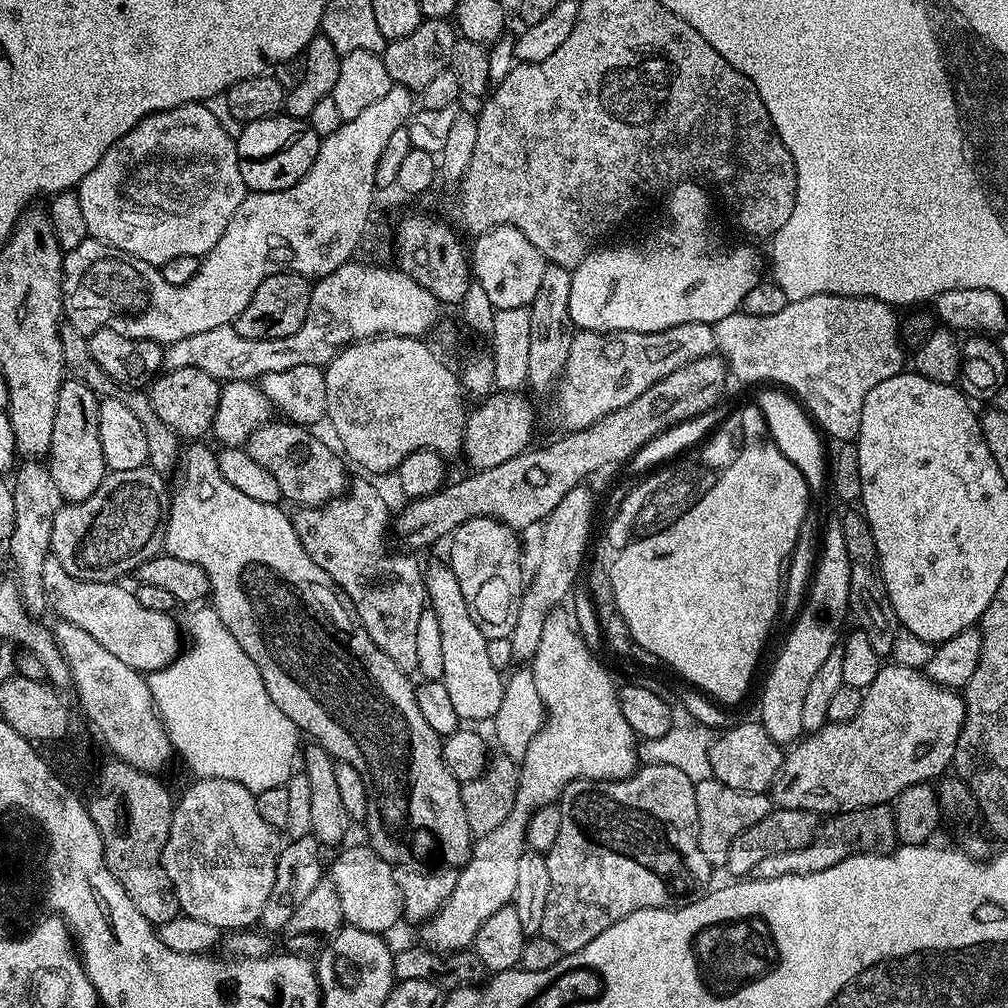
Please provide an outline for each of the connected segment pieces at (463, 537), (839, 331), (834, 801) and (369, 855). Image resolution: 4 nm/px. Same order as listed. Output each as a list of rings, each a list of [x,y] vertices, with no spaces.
[[[471,516],[466,522],[457,526],[450,537],[452,549],[446,557],[447,563],[454,570],[454,578],[458,578],[458,586],[462,586],[462,598],[466,598],[466,606],[470,606],[470,618],[474,618],[474,626],[482,630],[487,640],[511,637],[514,622],[518,619],[518,606],[522,606],[526,572],[524,576],[524,568],[520,565],[520,544],[516,541],[516,536],[517,533],[500,520]]]
[[[814,294],[801,300],[794,300],[788,303],[785,308],[778,310],[778,314],[769,316],[751,316],[742,310],[722,318],[715,324],[716,347],[719,355],[724,357],[725,365],[733,377],[745,380],[748,384],[763,385],[767,382],[772,386],[779,386],[787,390],[807,409],[812,420],[833,440],[855,441],[856,435],[860,432],[860,419],[862,418],[862,406],[866,402],[866,394],[878,386],[878,382],[886,382],[886,378],[894,378],[899,372],[906,368],[906,349],[900,343],[900,320],[896,316],[897,309],[893,305],[875,300],[869,296],[835,296],[834,294]]]
[[[888,662],[878,670],[878,678],[874,678],[871,686],[863,689],[863,694],[862,706],[858,706],[858,714],[854,714],[854,718],[850,718],[850,722],[842,722],[841,724],[829,722],[825,724],[818,731],[805,735],[791,749],[793,752],[789,751],[785,755],[784,764],[778,770],[770,789],[770,799],[776,808],[806,810],[817,814],[835,814],[837,812],[853,812],[859,808],[869,808],[879,804],[891,805],[896,797],[901,796],[910,786],[935,781],[937,778],[943,777],[952,768],[952,759],[958,746],[958,734],[964,725],[964,697],[959,691],[943,688],[941,684],[935,684],[919,668],[907,668],[895,662]]]
[[[361,842],[353,848],[347,848],[343,849],[344,861],[334,861],[332,868],[330,864],[330,879],[338,890],[338,899],[342,902],[345,921],[353,928],[388,934],[396,923],[401,923],[404,910],[400,891],[396,885],[397,873],[393,865],[386,863],[367,843]]]

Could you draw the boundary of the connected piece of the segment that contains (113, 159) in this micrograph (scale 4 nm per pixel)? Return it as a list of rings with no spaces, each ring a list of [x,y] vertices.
[[[197,102],[183,104],[165,112],[150,114],[142,122],[138,122],[138,126],[134,126],[134,130],[130,130],[125,136],[118,138],[118,142],[114,142],[114,146],[110,146],[110,150],[106,150],[106,154],[102,154],[102,162],[98,162],[98,166],[94,166],[94,170],[90,170],[90,174],[86,174],[86,178],[82,178],[82,182],[78,186],[78,195],[82,202],[82,215],[91,239],[101,240],[104,244],[114,246],[134,258],[142,258],[142,262],[157,266],[170,262],[170,258],[182,258],[182,254],[201,258],[207,256],[208,251],[218,242],[218,238],[222,238],[226,226],[230,226],[230,218],[234,218],[238,206],[242,206],[245,196],[250,191],[242,182],[242,170],[238,166],[238,154],[233,133],[228,133],[220,125],[219,118],[208,107],[207,103]]]

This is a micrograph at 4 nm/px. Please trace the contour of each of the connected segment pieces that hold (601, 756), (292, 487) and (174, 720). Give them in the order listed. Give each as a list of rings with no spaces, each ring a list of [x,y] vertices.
[[[553,610],[549,612],[546,618],[546,624],[542,626],[542,639],[538,641],[538,650],[534,654],[534,658],[530,662],[530,671],[534,678],[534,686],[538,686],[538,694],[542,698],[544,703],[544,715],[546,717],[544,724],[538,730],[538,734],[534,734],[534,738],[530,742],[530,746],[526,750],[524,759],[519,761],[518,764],[518,775],[520,777],[520,785],[516,787],[516,801],[514,806],[510,810],[510,814],[506,818],[506,822],[502,822],[502,826],[494,826],[494,830],[490,830],[490,834],[479,837],[472,845],[472,855],[468,857],[467,864],[463,865],[459,869],[458,875],[456,876],[456,889],[454,894],[450,894],[450,898],[443,904],[437,912],[432,915],[431,920],[427,921],[419,929],[420,936],[422,939],[423,947],[433,949],[441,954],[451,954],[454,952],[463,952],[471,949],[476,943],[476,935],[478,930],[482,926],[482,922],[486,922],[486,918],[490,918],[490,914],[496,913],[497,910],[509,907],[512,903],[512,895],[515,894],[515,887],[517,885],[517,869],[518,860],[525,854],[526,841],[528,839],[528,819],[532,817],[532,813],[538,808],[544,807],[546,804],[559,801],[560,791],[562,791],[566,785],[575,780],[624,780],[626,777],[632,775],[638,767],[638,761],[636,761],[636,744],[638,745],[637,737],[632,731],[630,722],[626,722],[626,718],[622,714],[620,709],[620,697],[618,695],[617,685],[612,685],[612,680],[608,677],[608,672],[603,668],[602,665],[596,661],[594,653],[588,649],[588,644],[579,636],[578,633],[572,629],[572,624],[568,621],[568,616],[564,613],[564,610]]]
[[[269,422],[263,424],[261,428],[255,428],[248,435],[246,450],[250,454],[250,458],[254,458],[254,462],[258,462],[258,466],[262,466],[262,470],[268,471],[277,480],[281,497],[285,501],[293,500],[293,505],[296,506],[319,508],[322,504],[329,504],[337,496],[343,496],[349,487],[350,479],[348,480],[348,472],[344,469],[345,461],[338,455],[337,449],[335,447],[332,449],[330,445],[323,444],[312,433],[315,431],[309,430],[307,427],[291,422],[276,423]]]
[[[200,606],[193,612],[196,613],[188,620],[188,632],[186,628],[187,639],[188,636],[192,639],[192,645],[189,648],[187,645],[172,663],[147,677],[148,689],[156,703],[156,713],[164,723],[175,755],[188,763],[189,770],[196,778],[222,778],[238,782],[254,794],[270,790],[271,787],[285,787],[294,774],[292,763],[298,760],[296,724],[290,722],[290,718],[286,718],[278,706],[274,706],[274,698],[266,694],[258,666],[250,662],[250,654],[238,646],[234,634],[222,626],[222,618],[218,618],[215,608]]]

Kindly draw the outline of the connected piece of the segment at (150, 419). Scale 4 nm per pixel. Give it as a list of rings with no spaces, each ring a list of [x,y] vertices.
[[[70,326],[61,327],[60,341],[67,375],[71,379],[82,382],[82,386],[90,386],[90,390],[94,390],[101,397],[123,402],[138,417],[138,422],[142,422],[142,430],[146,430],[146,450],[151,467],[164,474],[168,474],[171,468],[175,469],[182,456],[182,440],[174,430],[170,430],[170,426],[166,426],[166,422],[162,422],[162,418],[158,418],[158,414],[154,412],[151,395],[139,388],[127,389],[123,384],[116,384],[114,378],[110,378],[106,370],[102,370],[94,362],[94,354],[90,354],[88,337],[76,332]]]

